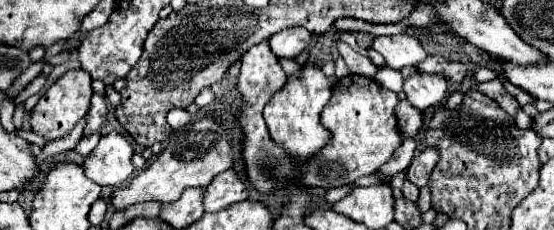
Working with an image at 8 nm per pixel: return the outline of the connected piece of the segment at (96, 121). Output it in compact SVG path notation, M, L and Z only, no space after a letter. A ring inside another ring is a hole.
M93 94L91 98L91 110L87 114L87 124L85 124L85 130L83 130L83 136L89 136L97 130L101 130L107 122L107 104L105 104L105 96L99 96L99 94Z

